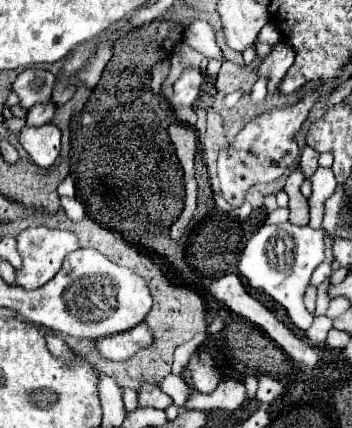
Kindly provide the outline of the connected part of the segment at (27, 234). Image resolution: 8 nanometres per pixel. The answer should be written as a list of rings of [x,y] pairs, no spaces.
[[[46,226],[26,228],[24,232],[18,234],[16,242],[18,242],[18,254],[22,256],[22,268],[16,272],[16,284],[22,286],[22,288],[26,288],[26,290],[40,288],[48,280],[52,280],[58,274],[58,270],[62,268],[64,256],[68,252],[80,248],[78,238],[72,232],[56,230],[56,228],[46,228]]]

